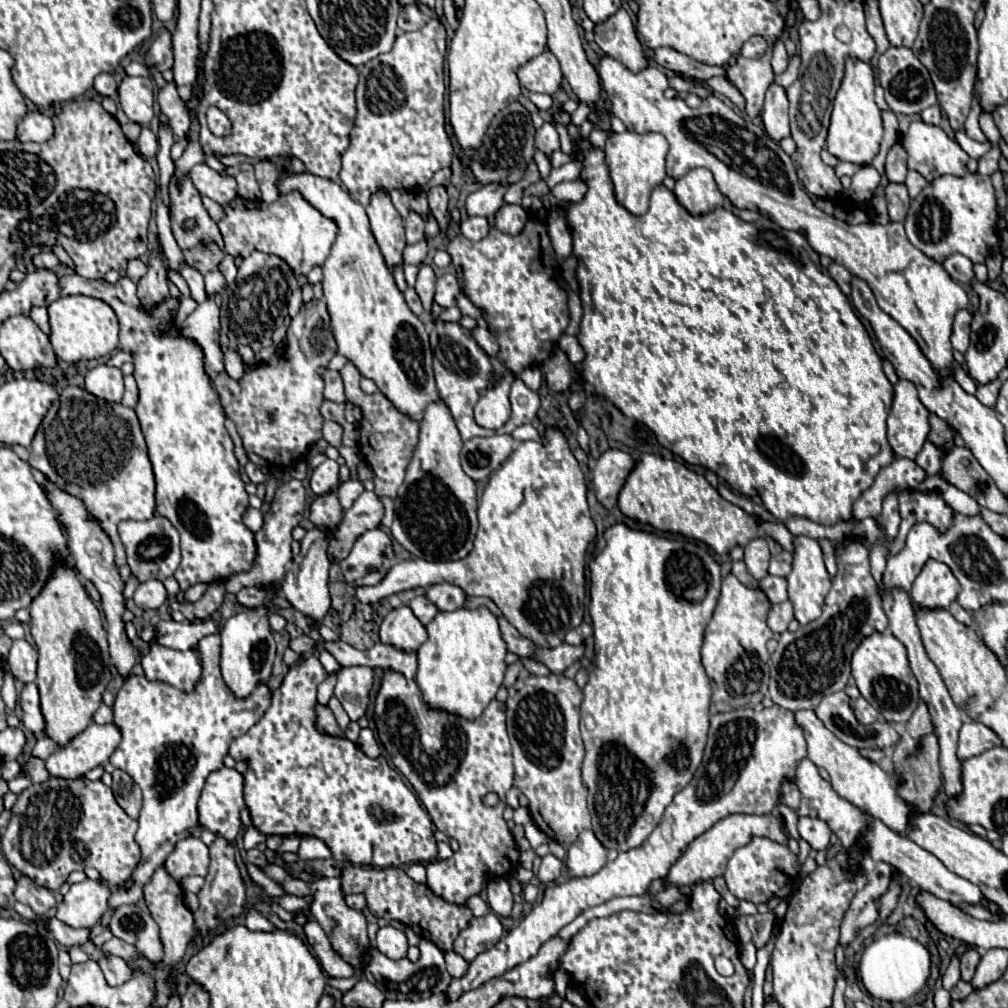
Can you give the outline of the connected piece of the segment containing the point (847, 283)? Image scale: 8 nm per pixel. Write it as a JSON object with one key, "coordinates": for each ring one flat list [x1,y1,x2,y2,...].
{"coordinates":[[831,262,831,266,829,266,829,274,831,274,831,278,839,284,839,288,843,290,843,294,851,294,851,272,845,268,845,266,841,266,841,264,835,264,835,262]]}

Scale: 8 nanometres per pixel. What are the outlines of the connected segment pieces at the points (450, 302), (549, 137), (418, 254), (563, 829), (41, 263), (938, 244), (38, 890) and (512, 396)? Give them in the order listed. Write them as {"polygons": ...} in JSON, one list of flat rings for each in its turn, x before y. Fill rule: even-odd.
{"polygons":[[[443,274,437,278,437,292,435,292,435,302,443,308,451,308,457,304,457,296,461,294,459,282,453,274]],[[545,122,545,124,537,130,537,134,535,134,535,146,537,146,541,152,545,152,547,156,549,156,551,152,555,152,555,150,561,148,561,144,559,144,559,134,557,134,557,130,555,130,555,126,553,126,551,122]],[[425,238,413,245,407,245,403,252,404,265,421,265,427,257,428,248]],[[563,674,549,676,519,676,517,682,509,688,507,698,507,734,513,748,515,760,515,786,527,796,531,818,551,840,571,846,581,830,591,828,591,814,587,810,587,790,581,782,581,762,585,756,583,742,579,736,579,706,583,692,575,680,565,678]],[[53,252,38,254,34,256,34,265,38,269,47,269,51,270,51,268,55,268,59,264,59,260,55,258,55,254]],[[967,174,965,178,939,176,931,180,927,188,911,200,905,232,909,242,935,262,943,262,943,258,951,254,963,254,971,262,985,262,997,244,997,210,991,178]],[[21,876,17,882,17,890,15,890,15,898,27,906,33,908,35,914,45,914,51,906,55,906,55,898,53,892,37,886,31,878]],[[521,378,513,380,511,392,509,392,509,400,511,400,511,418,503,426,503,434,511,434,517,426,529,424,535,418,535,412,539,410,539,396,537,396,537,392,529,390,523,384]]]}

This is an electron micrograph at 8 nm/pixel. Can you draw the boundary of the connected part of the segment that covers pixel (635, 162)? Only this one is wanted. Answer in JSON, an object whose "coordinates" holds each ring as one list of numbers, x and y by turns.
{"coordinates":[[623,132,623,134,611,134,607,138,607,144,603,148,605,162,609,168,609,178,613,182,615,198,617,202,629,210,633,216,645,214,649,208,649,196,653,188,657,188,665,174,665,156,667,156,669,144,661,134,637,134,637,132]]}

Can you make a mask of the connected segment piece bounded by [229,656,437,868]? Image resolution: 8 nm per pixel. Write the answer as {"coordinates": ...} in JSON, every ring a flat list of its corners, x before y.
{"coordinates":[[307,656,307,658,301,658,297,660,287,676,283,678,281,686,277,690,273,690,271,694,271,706,267,708,267,712,263,714,263,718,251,726,251,730,239,738,233,740,231,748,229,748,229,754,233,758,247,758,249,762,249,770,245,774,245,804,251,812,251,820,253,820,253,826,263,832,265,836,271,836,271,834,277,834,277,836,315,836,319,838,321,842,325,842,333,854,333,858,337,862,341,862,341,856,345,860,349,860,351,864,357,864,357,866,379,866,379,868,385,868,385,866,403,866,403,864,413,864,413,862,431,862,437,858,437,844,435,844,435,838,433,838,433,822,429,818,429,814,421,808,421,802,419,798,415,796,413,790,409,790,403,782,403,778,399,776,397,770,393,770,387,760,383,756,377,756,377,758,367,758,363,754,363,750,353,744,351,740,347,738,335,738,335,736,329,736,325,732,319,732,315,730,317,726,317,712,315,712,315,706,317,706,317,686,327,678,327,672,323,668,323,664,319,662,317,656]]}

